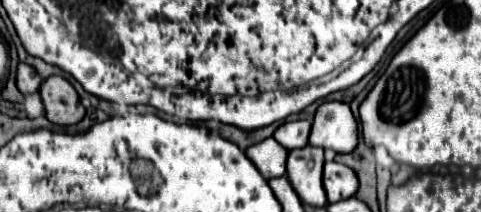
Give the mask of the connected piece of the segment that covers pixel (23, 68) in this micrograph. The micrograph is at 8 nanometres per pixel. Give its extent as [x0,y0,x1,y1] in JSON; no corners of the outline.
[16,63,42,95]

